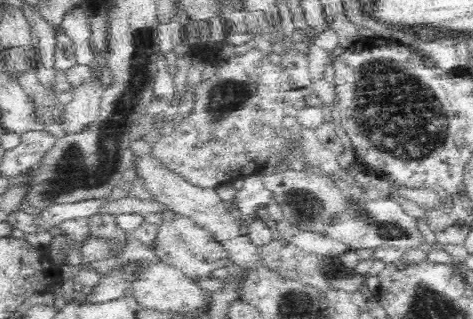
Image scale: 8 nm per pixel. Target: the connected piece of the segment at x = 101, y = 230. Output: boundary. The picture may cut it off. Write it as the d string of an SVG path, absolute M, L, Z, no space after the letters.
M97 213L88 219L88 225L90 238L95 237L96 240L104 241L107 244L105 259L117 257L119 253L123 253L123 247L127 245L127 241L133 240L132 233L123 229L113 215Z

